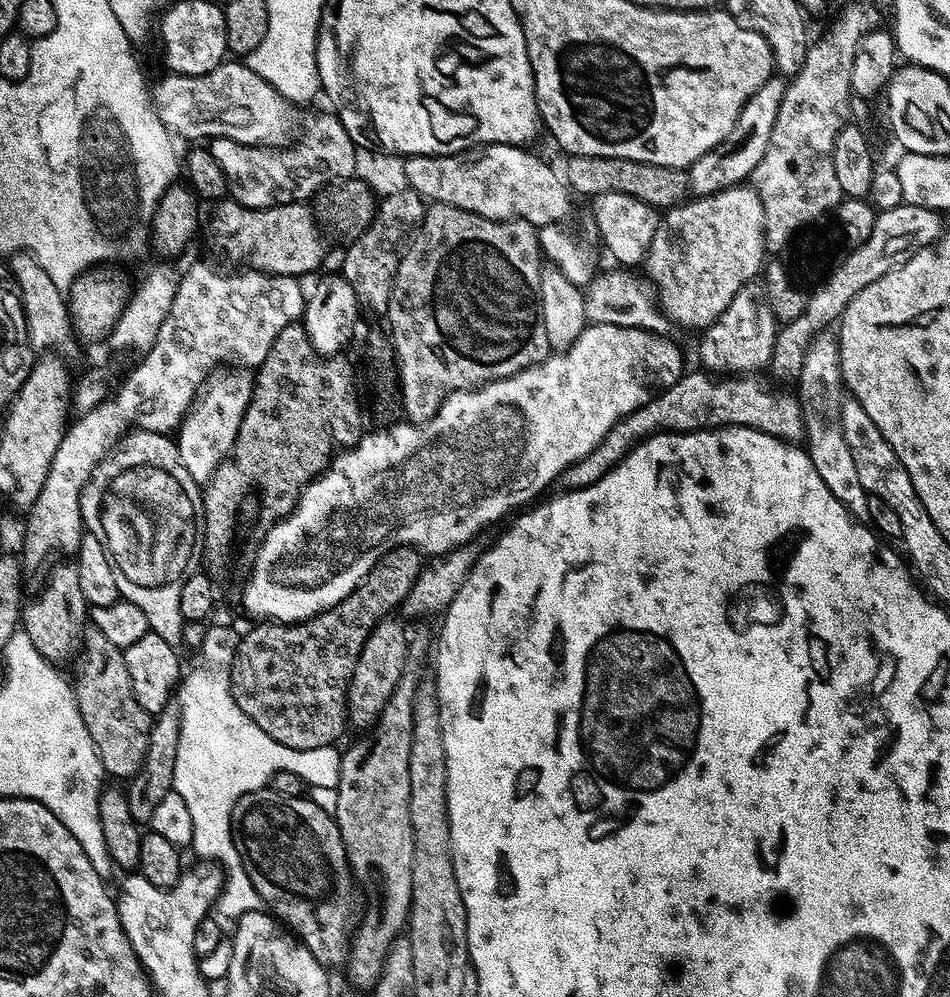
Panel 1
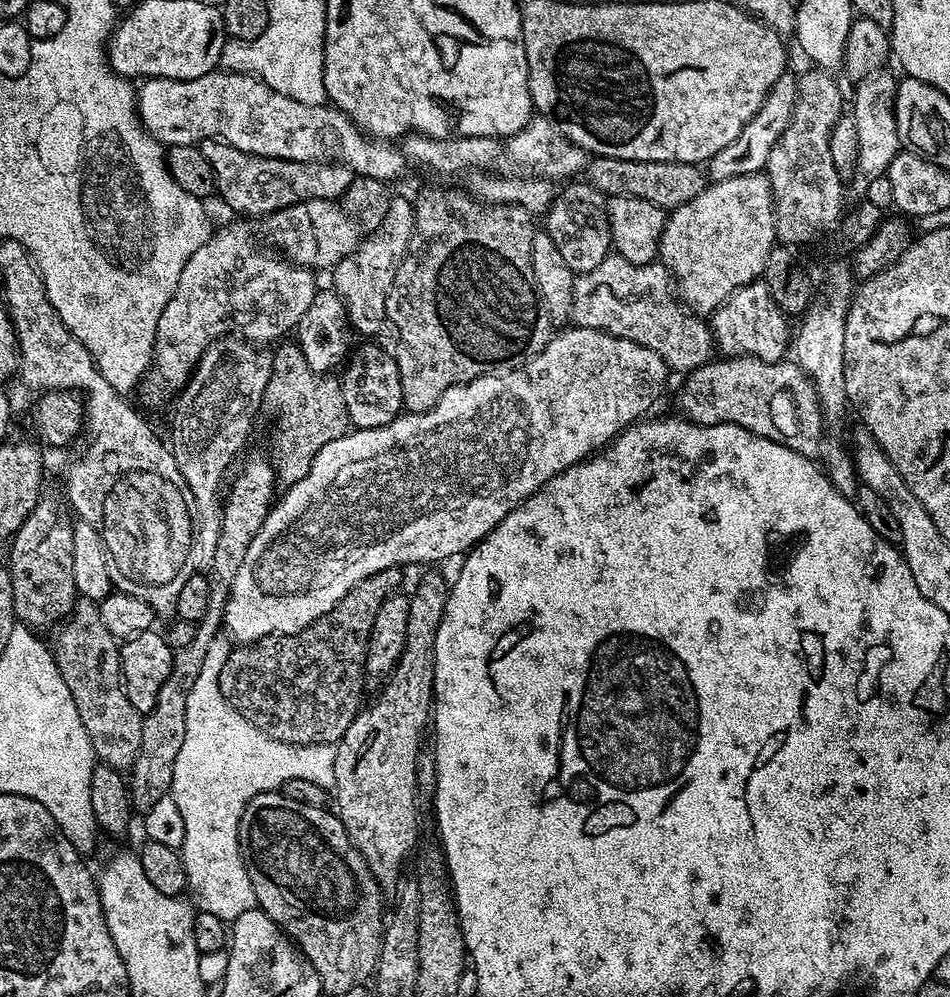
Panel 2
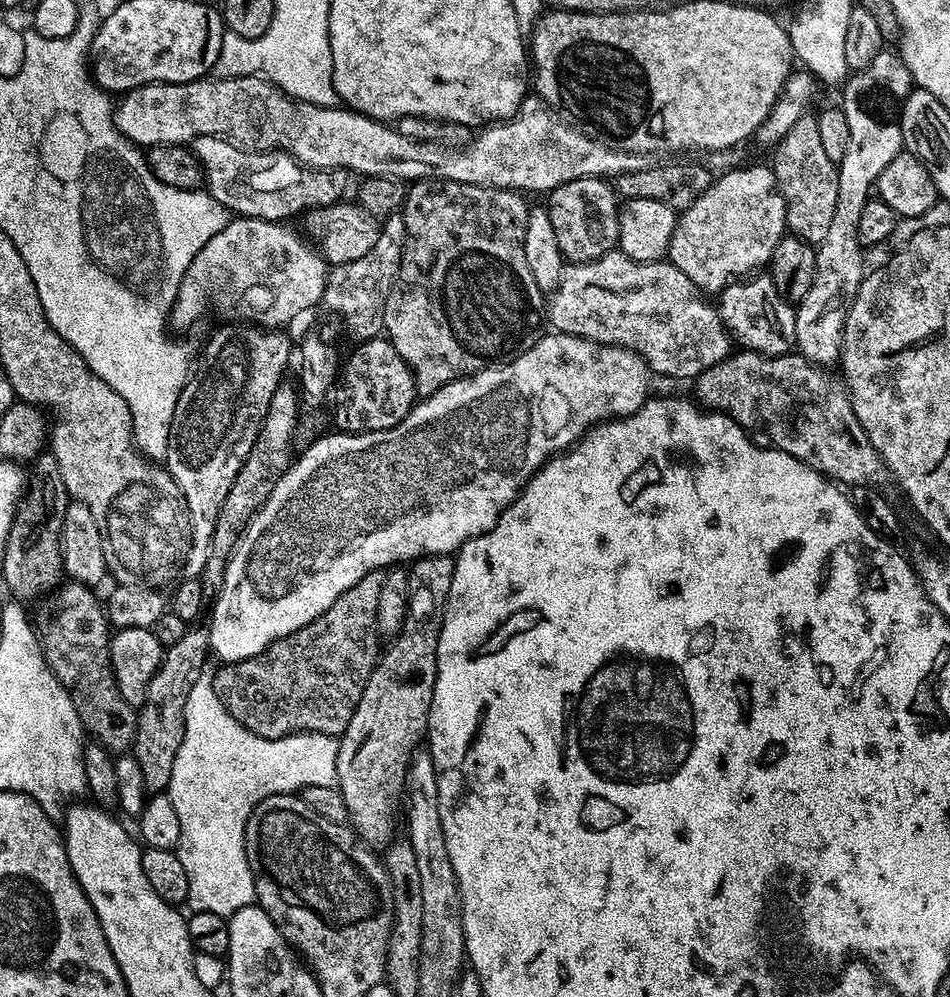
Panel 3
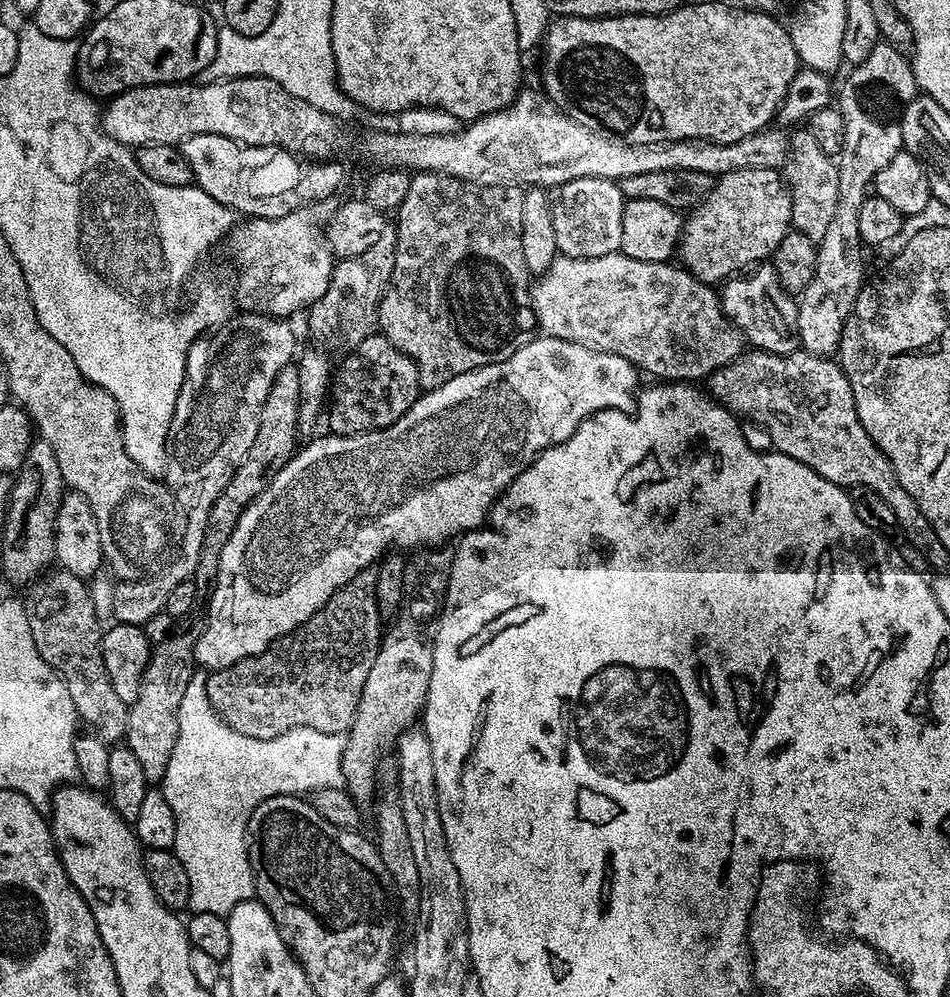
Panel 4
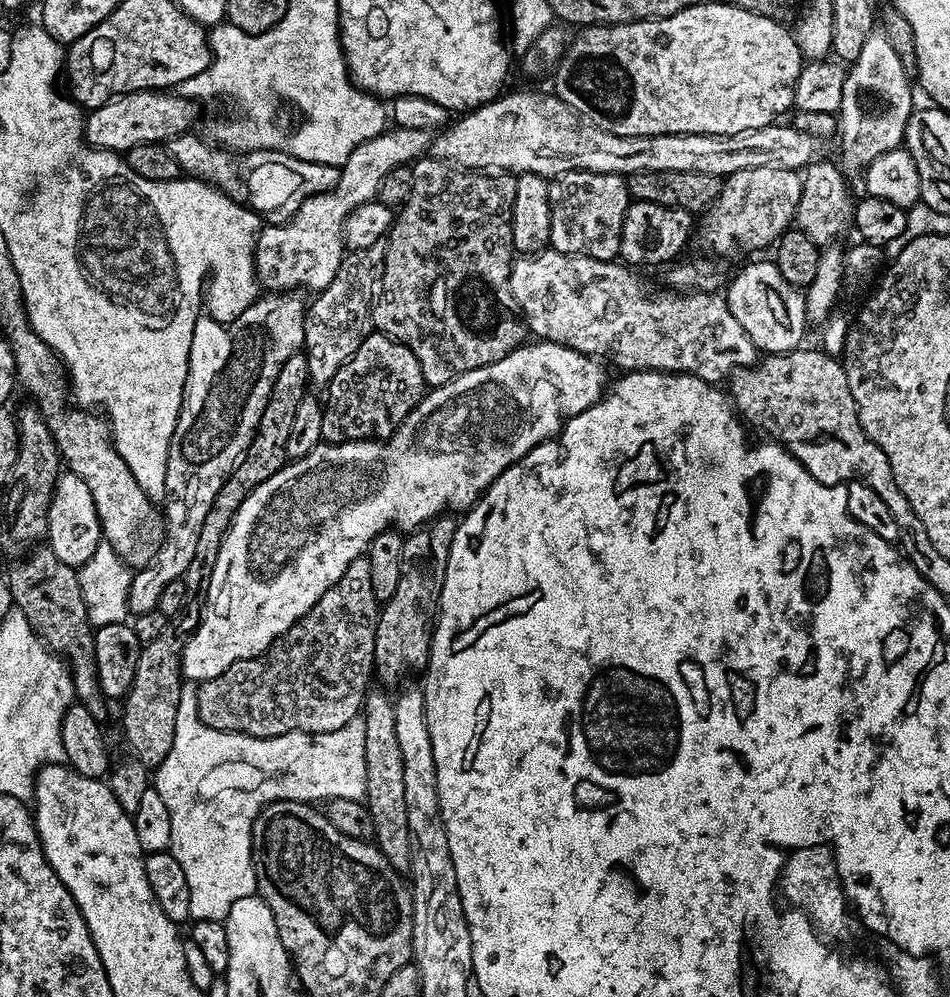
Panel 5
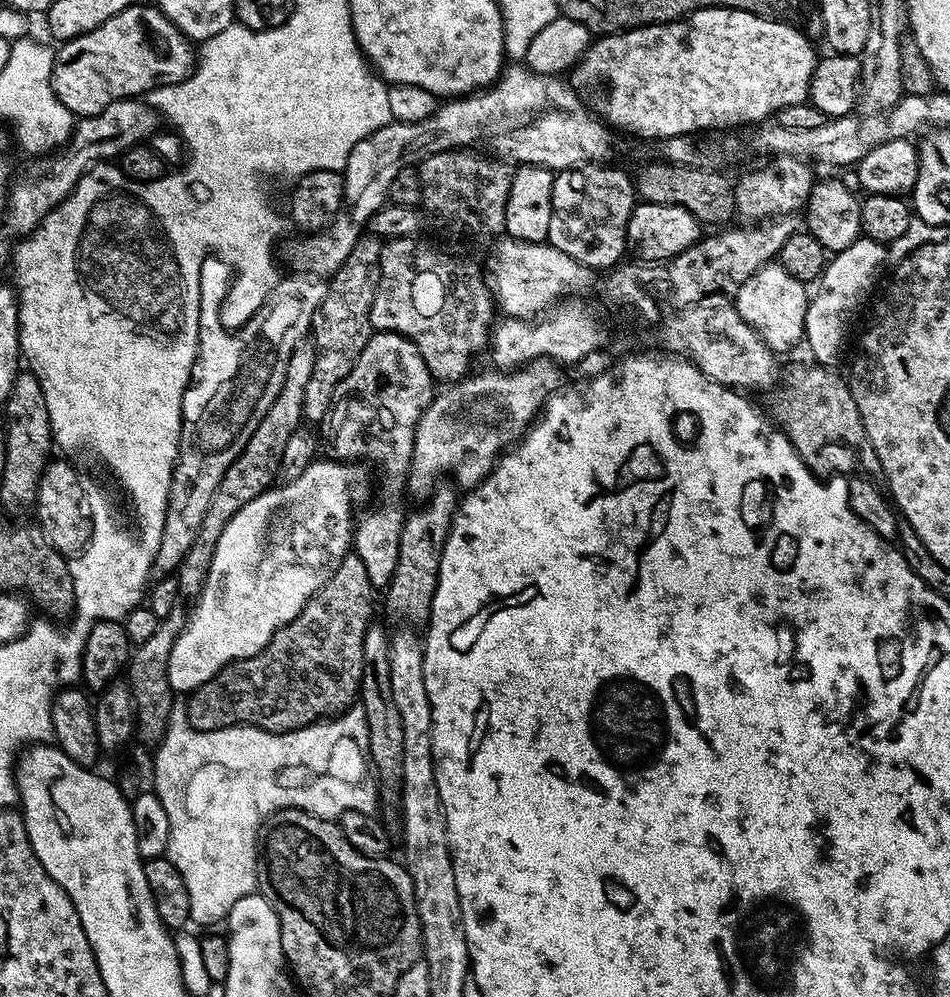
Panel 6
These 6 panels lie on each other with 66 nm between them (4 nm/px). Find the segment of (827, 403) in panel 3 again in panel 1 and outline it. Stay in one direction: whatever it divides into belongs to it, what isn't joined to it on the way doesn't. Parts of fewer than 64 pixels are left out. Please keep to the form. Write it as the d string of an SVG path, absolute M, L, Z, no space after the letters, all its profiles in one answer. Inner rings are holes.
M707 370L685 371L674 386L656 393L654 399L638 410L623 416L608 431L606 438L590 450L586 458L574 462L562 475L565 489L585 488L606 475L631 448L647 436L657 432L703 432L710 428L753 428L789 442L804 438L804 419L800 401L788 392L775 392L767 379L759 380L756 374L720 374Z

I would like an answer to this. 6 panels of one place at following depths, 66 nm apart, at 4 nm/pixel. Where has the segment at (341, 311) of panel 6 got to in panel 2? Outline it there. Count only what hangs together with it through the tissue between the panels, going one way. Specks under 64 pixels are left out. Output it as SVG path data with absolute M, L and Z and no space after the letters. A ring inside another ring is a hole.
M400 194L393 195L390 207L384 220L372 232L367 233L357 244L356 249L336 267L331 269L331 287L344 300L349 325L356 328L364 335L364 338L372 338L380 327L385 327L388 311L386 310L386 298L390 294L390 286L394 282L394 274L398 274L398 266L408 253L410 238L414 234L416 225L416 205Z

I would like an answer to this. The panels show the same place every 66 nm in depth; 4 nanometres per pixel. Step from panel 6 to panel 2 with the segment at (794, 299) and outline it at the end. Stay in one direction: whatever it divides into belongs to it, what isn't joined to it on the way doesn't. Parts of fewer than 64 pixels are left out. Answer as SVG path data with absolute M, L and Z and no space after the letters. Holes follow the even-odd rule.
M763 279L754 280L752 283L742 286L737 292L732 292L730 298L710 316L712 339L721 357L730 356L756 356L762 362L779 362L785 359L790 348L790 320L774 302L770 290L764 284Z

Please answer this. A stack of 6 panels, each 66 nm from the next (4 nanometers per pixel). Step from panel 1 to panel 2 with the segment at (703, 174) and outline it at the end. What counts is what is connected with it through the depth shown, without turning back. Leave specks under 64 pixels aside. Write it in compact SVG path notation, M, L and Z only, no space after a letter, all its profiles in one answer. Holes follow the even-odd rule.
M786 70L774 82L772 93L762 102L762 106L746 126L742 126L742 134L730 142L730 146L722 146L718 154L714 154L706 162L706 176L709 181L725 180L726 178L738 178L742 174L754 174L755 172L763 173L768 167L770 150L782 138L786 126L790 126L790 118L794 112L796 99L800 93L799 79L791 71Z

